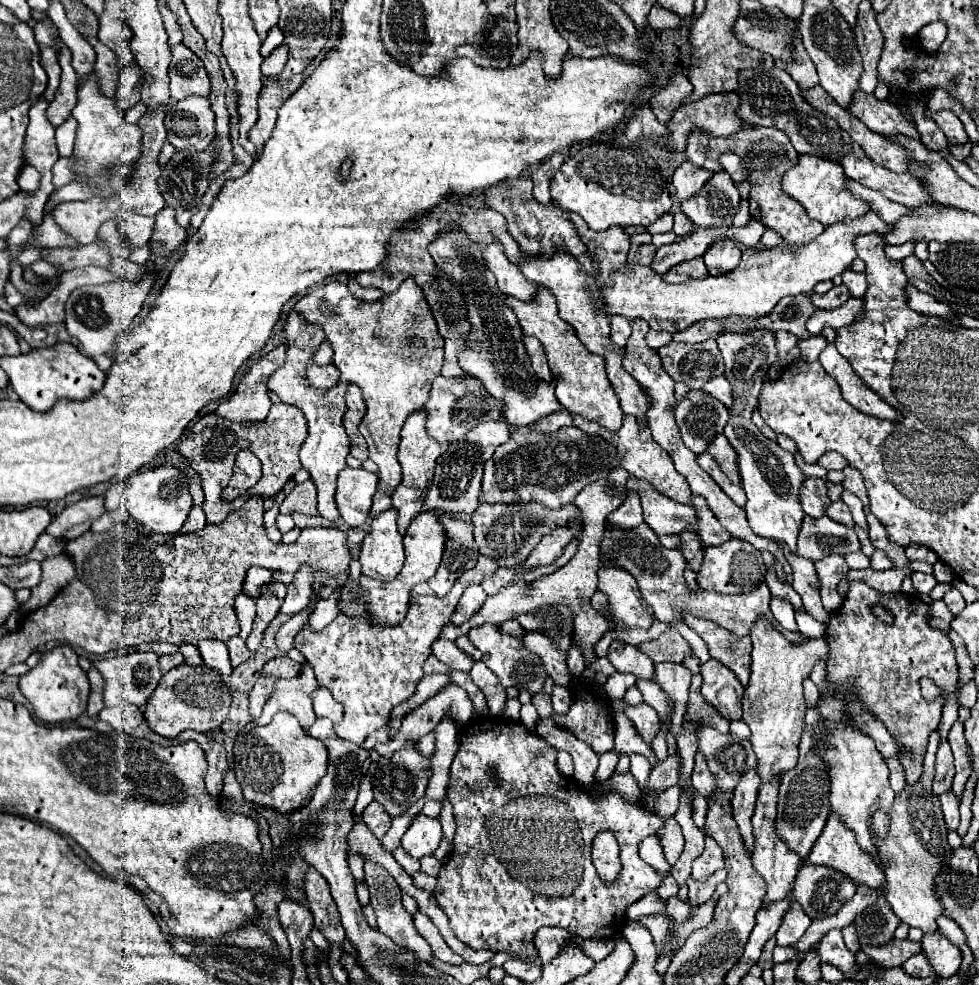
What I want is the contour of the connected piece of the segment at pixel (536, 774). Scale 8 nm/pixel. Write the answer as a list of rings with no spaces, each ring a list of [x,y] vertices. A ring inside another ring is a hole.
[[[481,716],[481,720],[475,720],[471,722],[469,726],[465,726],[461,730],[461,738],[459,738],[459,750],[455,754],[455,760],[451,764],[451,776],[449,776],[449,784],[447,784],[447,796],[453,804],[453,814],[455,814],[455,822],[457,822],[457,832],[455,832],[455,838],[453,838],[453,852],[451,856],[447,858],[447,862],[443,862],[441,866],[441,872],[437,876],[437,888],[435,888],[435,900],[439,902],[439,906],[443,908],[443,912],[447,914],[449,918],[449,926],[451,930],[455,932],[455,936],[465,942],[467,946],[471,946],[473,950],[491,950],[491,952],[507,952],[511,954],[513,958],[519,958],[519,960],[531,960],[535,962],[539,958],[539,954],[533,944],[533,937],[535,932],[545,926],[561,926],[561,928],[567,928],[569,932],[573,932],[575,936],[579,938],[613,938],[619,934],[619,930],[623,928],[623,924],[627,922],[627,908],[643,898],[645,894],[657,890],[657,886],[661,884],[661,880],[665,878],[665,874],[659,874],[655,872],[647,862],[643,862],[643,858],[639,856],[639,844],[643,838],[659,832],[663,828],[663,822],[665,818],[663,816],[657,816],[657,814],[645,814],[641,810],[639,804],[627,804],[619,794],[607,794],[607,796],[599,796],[597,800],[585,790],[585,788],[579,788],[579,784],[575,784],[575,780],[571,780],[569,776],[563,776],[559,770],[557,770],[557,750],[555,746],[551,746],[543,736],[535,734],[535,732],[529,732],[521,722],[513,722],[509,724],[509,720],[505,718],[499,718],[499,716]],[[541,750],[543,756],[537,756],[535,758],[535,752]],[[601,830],[611,830],[617,838],[617,844],[619,844],[619,850],[621,850],[621,864],[623,864],[623,870],[619,874],[619,878],[613,882],[613,884],[605,884],[593,864],[591,864],[591,844],[593,844],[593,838],[595,834],[599,834]]]

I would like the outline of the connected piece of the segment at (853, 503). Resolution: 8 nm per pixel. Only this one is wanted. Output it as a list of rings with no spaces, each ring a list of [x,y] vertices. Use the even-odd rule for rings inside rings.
[[[843,492],[843,496],[841,496],[841,500],[849,506],[849,510],[851,510],[851,514],[853,514],[853,520],[855,520],[855,524],[861,528],[861,530],[865,530],[867,532],[867,520],[865,520],[865,514],[863,514],[863,504],[861,504],[861,500],[855,496],[855,494],[851,494],[851,492]]]

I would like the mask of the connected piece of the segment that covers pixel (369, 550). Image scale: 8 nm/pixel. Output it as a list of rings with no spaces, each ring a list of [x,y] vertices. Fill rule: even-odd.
[[[389,508],[373,518],[371,532],[361,544],[361,572],[381,582],[393,580],[405,562],[401,534],[397,532],[397,510]]]

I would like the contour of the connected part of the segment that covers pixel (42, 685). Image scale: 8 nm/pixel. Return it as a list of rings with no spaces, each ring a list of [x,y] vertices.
[[[55,646],[45,652],[39,666],[29,670],[19,678],[21,692],[33,704],[35,716],[45,724],[57,724],[65,720],[77,720],[87,708],[89,696],[89,680],[85,670],[79,666],[79,656],[71,646]]]

